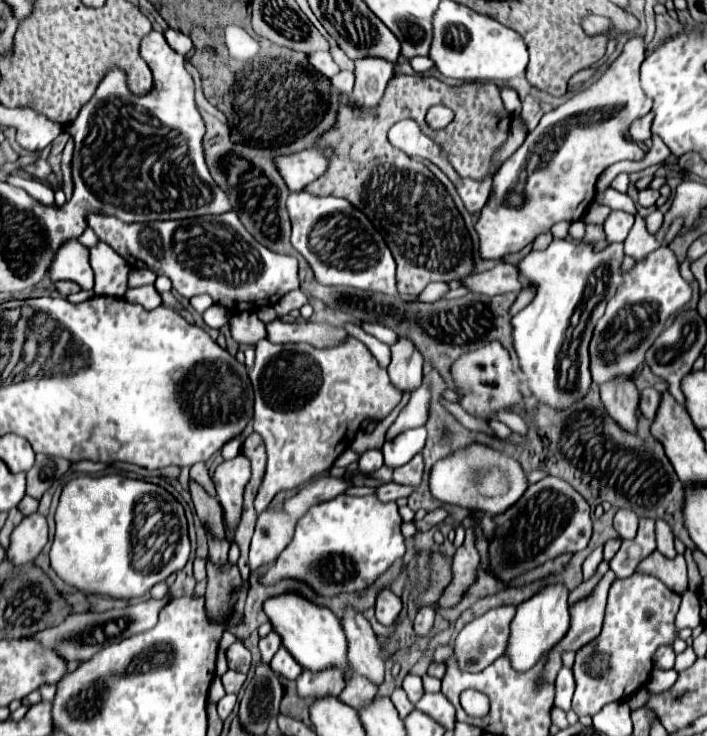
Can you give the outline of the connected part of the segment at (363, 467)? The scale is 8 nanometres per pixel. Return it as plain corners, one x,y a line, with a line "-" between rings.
367,450
359,458
359,470
363,474
371,474
371,472
379,470
381,466
383,466
383,454
381,454
381,450

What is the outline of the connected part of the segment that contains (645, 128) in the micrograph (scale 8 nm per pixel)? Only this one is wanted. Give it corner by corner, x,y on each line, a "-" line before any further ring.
653,112
637,118
637,122
633,122
633,126
631,126
631,136
639,142
651,138
651,122
653,122

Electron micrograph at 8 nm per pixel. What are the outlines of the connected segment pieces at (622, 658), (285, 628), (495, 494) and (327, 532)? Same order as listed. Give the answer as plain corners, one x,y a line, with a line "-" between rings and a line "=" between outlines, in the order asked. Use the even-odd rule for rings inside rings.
635,574
625,580
615,580
608,593
601,634
575,654
573,676
577,682
573,696
573,712
577,716
593,716
605,704
623,700
641,688
651,676
653,654
661,644
673,644
675,614
681,596
649,574
=
285,592
285,594
265,600
263,610
273,630
281,636
283,646
293,654
293,658
303,668
319,672
329,666
339,666
345,672
351,672
349,662
347,662
347,640
345,640
341,622
329,608
317,606
297,592
=
471,444
457,450
453,456
438,461
429,476
431,494
439,502
461,506
471,512
485,512
491,516
505,512
513,502
517,502
527,486
527,474
521,470
521,464
513,462
513,458
505,458
505,454
485,444
-
461,494
465,494
465,498
461,498
=
339,494
333,500
311,506
307,514
299,518
293,540
267,570
263,582
273,584
289,576
307,582
323,596
365,590
381,572
405,554
405,542
399,528
401,514
395,502
379,502
375,496
357,498

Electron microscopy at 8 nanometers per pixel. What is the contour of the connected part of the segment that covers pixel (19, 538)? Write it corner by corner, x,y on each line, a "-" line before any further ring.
41,514
27,516
13,532
11,532
11,544
7,548
7,560
13,562
13,566
23,566
33,562
43,546
47,544
47,520

